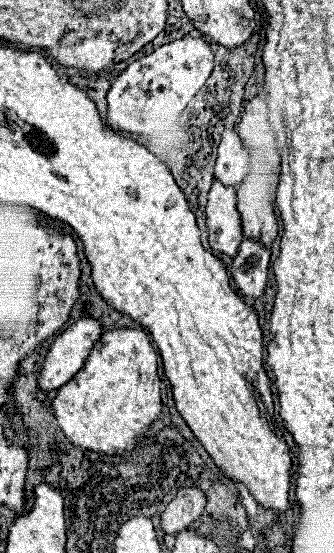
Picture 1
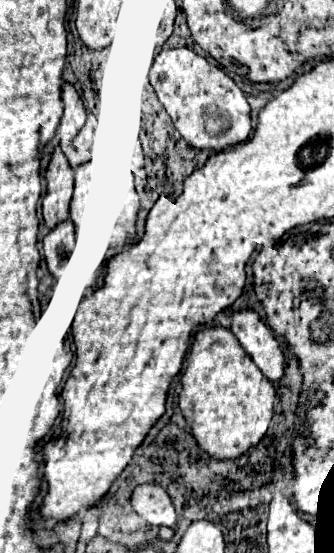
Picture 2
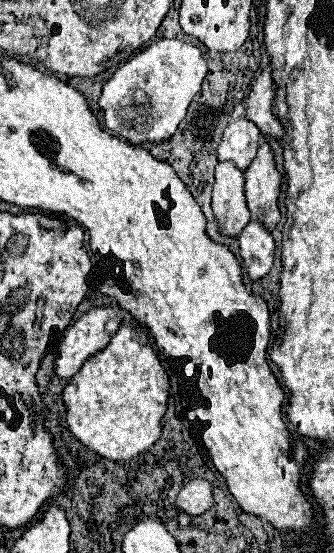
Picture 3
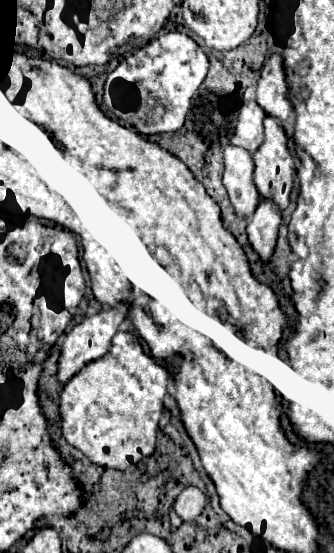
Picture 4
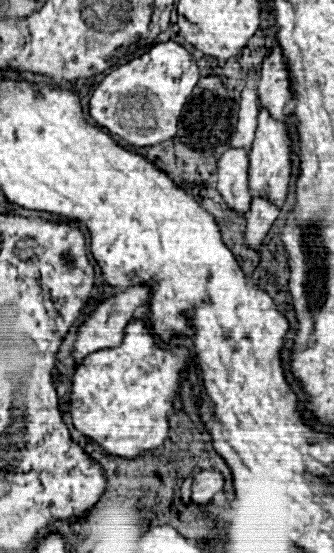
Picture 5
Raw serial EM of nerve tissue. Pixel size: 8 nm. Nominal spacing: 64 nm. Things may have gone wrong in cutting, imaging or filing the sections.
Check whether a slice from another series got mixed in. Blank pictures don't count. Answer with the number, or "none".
none

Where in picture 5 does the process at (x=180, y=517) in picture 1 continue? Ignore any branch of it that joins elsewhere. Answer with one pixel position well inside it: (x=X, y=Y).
(x=207, y=483)

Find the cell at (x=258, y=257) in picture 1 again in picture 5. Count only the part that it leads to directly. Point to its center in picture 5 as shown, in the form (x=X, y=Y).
(x=262, y=216)

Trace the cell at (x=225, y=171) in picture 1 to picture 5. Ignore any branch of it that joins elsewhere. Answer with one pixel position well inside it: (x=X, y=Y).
(x=244, y=137)

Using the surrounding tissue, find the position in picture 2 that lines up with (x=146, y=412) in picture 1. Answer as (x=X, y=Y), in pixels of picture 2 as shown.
(x=198, y=414)

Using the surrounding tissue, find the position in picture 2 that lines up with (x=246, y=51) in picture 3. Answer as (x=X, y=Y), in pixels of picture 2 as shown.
(x=81, y=51)

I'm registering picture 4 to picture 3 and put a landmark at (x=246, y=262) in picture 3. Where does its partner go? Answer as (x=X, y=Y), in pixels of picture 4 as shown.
(x=253, y=254)

